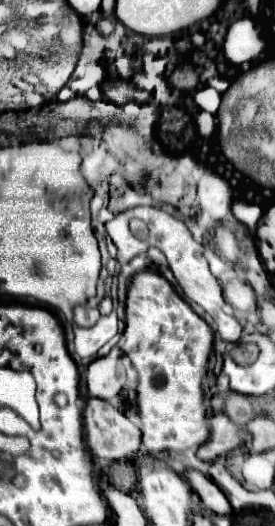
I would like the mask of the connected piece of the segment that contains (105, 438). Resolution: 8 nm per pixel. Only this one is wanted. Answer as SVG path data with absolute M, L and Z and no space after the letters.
M88 398L84 408L84 432L90 454L100 460L122 460L138 452L140 448L140 430L110 402L100 398Z

